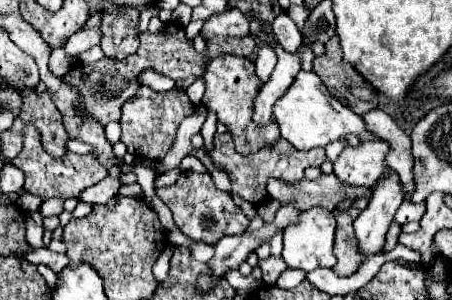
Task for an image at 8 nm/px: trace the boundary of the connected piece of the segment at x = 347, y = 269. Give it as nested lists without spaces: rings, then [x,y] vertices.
[[[350,207],[348,211],[334,211],[338,227],[336,227],[336,241],[334,241],[334,255],[338,259],[338,263],[334,265],[334,273],[340,277],[348,277],[352,275],[360,263],[362,257],[358,253],[358,241],[354,237],[354,219],[360,215],[360,211],[356,207]]]

